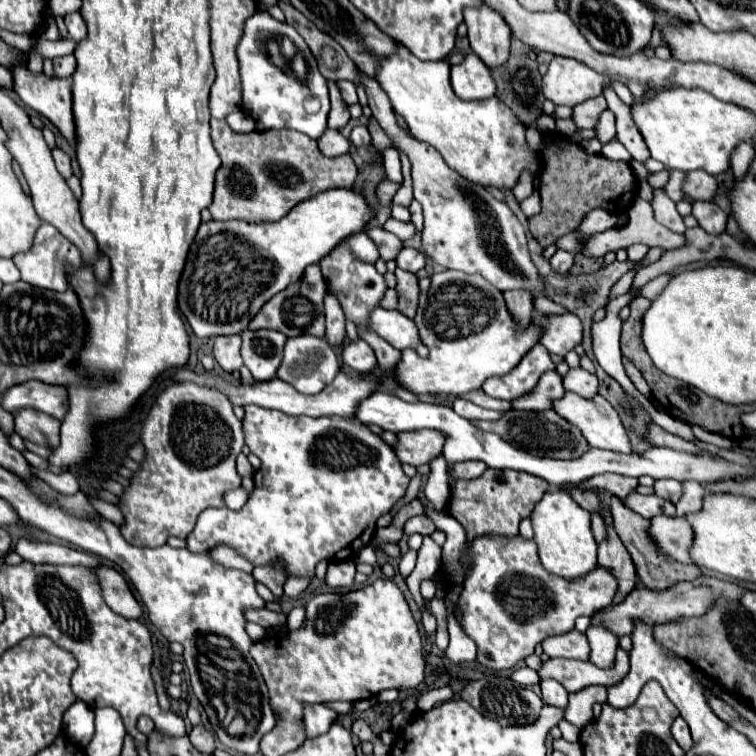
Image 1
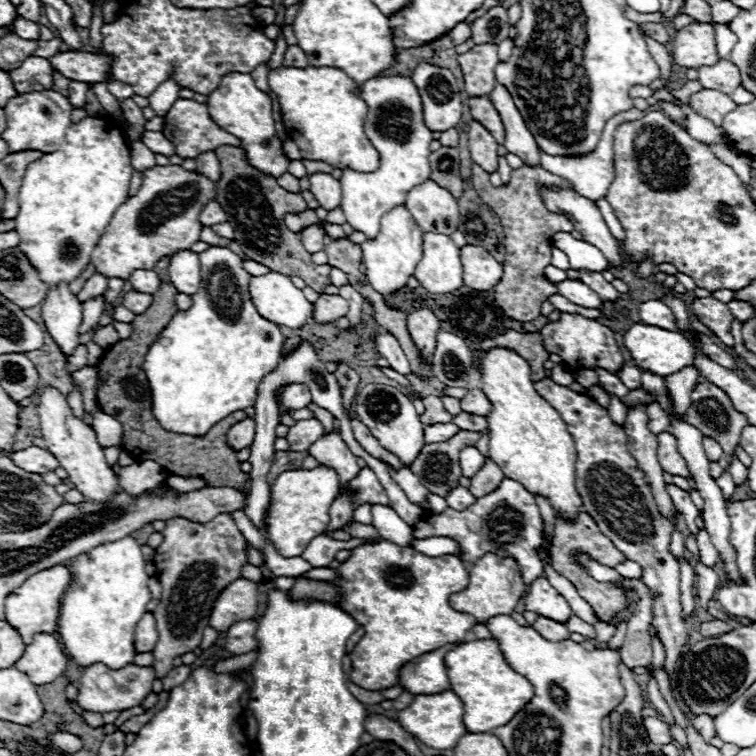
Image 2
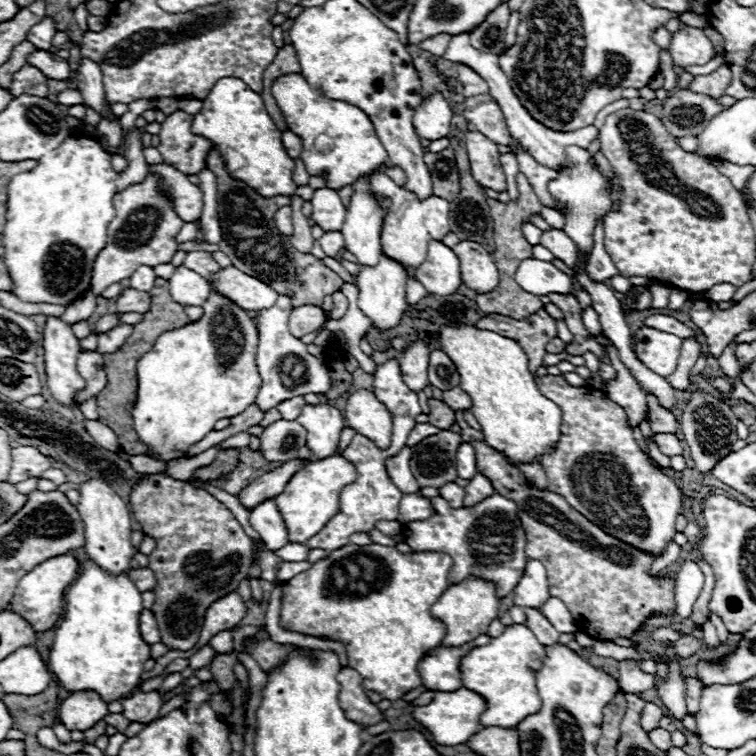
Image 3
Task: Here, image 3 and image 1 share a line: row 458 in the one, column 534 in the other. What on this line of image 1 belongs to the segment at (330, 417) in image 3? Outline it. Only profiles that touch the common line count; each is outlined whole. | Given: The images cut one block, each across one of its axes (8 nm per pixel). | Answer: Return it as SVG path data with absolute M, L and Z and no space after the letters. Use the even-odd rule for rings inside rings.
M570 312L562 316L534 316L534 320L544 328L540 344L556 356L566 356L582 342L582 322Z

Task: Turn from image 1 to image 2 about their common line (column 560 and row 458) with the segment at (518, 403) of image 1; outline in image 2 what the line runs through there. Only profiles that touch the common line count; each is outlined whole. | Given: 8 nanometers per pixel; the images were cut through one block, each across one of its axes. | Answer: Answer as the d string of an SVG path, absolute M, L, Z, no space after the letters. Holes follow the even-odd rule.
M352 418L350 424L352 424L352 430L354 430L354 438L356 438L356 442L358 442L368 454L372 454L374 458L378 458L378 460L382 460L382 462L392 464L394 468L402 468L400 460L396 460L396 456L392 456L390 452L386 452L384 448L380 448L378 440L370 434L370 430L368 430L358 418Z

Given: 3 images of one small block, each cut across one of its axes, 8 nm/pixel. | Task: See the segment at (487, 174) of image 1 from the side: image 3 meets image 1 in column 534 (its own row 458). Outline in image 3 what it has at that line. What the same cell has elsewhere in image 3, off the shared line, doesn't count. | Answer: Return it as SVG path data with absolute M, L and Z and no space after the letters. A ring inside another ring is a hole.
M188 252L186 260L184 260L184 266L188 266L188 268L200 272L200 274L208 280L208 284L210 284L210 296L208 296L208 300L202 304L204 314L202 314L202 318L196 320L196 322L190 322L190 324L186 324L186 326L182 326L182 328L164 332L164 334L154 342L152 350L146 352L146 354L138 360L138 364L136 364L136 370L138 370L138 386L140 386L140 388L138 388L138 400L136 400L136 406L134 406L134 412L132 412L134 428L136 428L136 434L140 436L140 440L152 448L152 452L150 452L148 456L152 456L152 458L156 458L156 460L174 460L174 458L184 456L192 444L200 442L208 432L214 430L216 420L220 420L220 418L232 418L232 416L244 412L250 404L254 404L256 394L258 394L258 390L260 390L260 386L262 386L262 378L258 376L258 368L256 368L256 364L254 364L256 346L258 346L258 328L256 328L254 320L248 316L246 310L242 310L238 304L234 304L234 302L228 300L226 296L220 296L220 294L214 290L212 282L210 282L210 276L212 276L214 272L220 270L220 264L212 258L212 252Z

